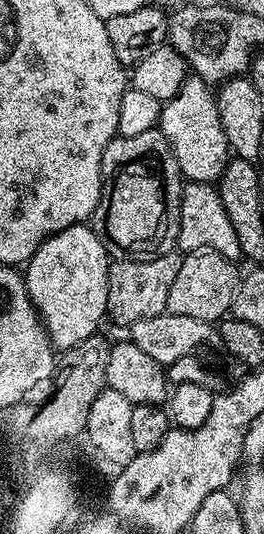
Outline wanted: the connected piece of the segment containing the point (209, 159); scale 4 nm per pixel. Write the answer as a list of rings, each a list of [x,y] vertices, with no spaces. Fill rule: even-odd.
[[[187,76],[176,96],[163,105],[160,129],[176,156],[183,179],[214,184],[225,175],[232,151],[228,136],[224,136],[224,124],[220,124],[218,100],[211,83],[197,76]]]

